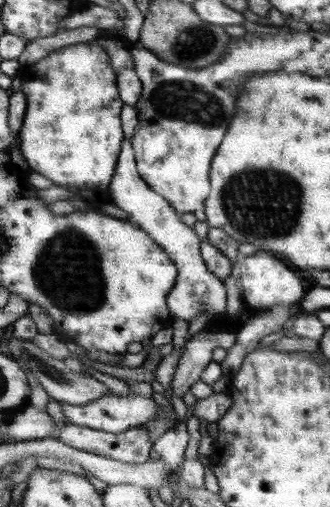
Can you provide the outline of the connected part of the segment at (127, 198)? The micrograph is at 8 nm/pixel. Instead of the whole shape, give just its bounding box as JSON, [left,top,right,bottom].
[109,137,227,322]

